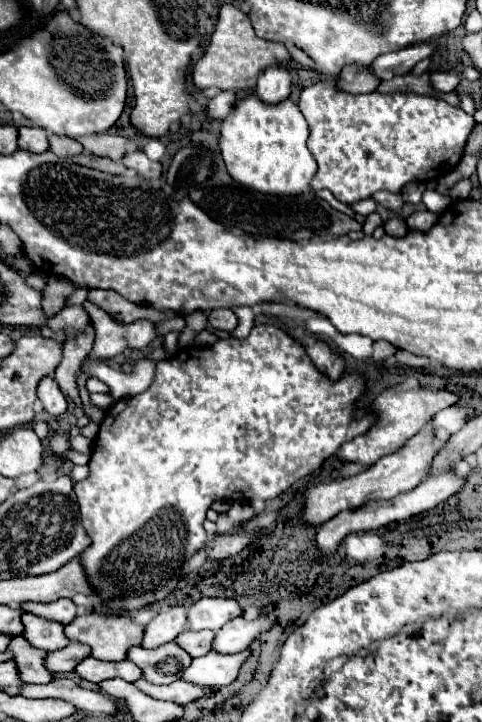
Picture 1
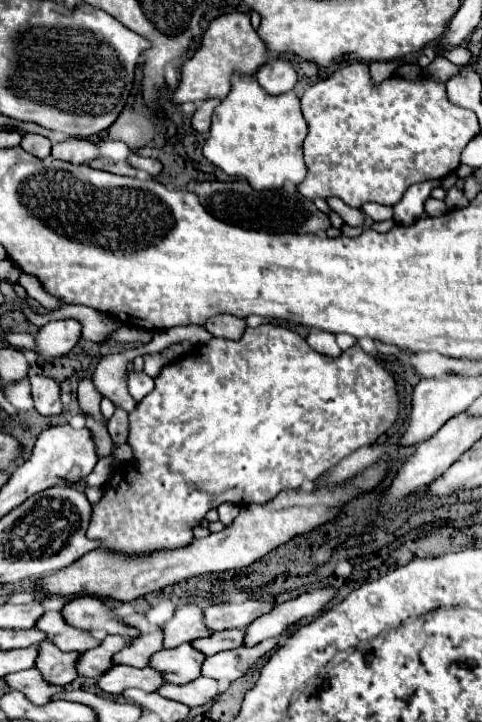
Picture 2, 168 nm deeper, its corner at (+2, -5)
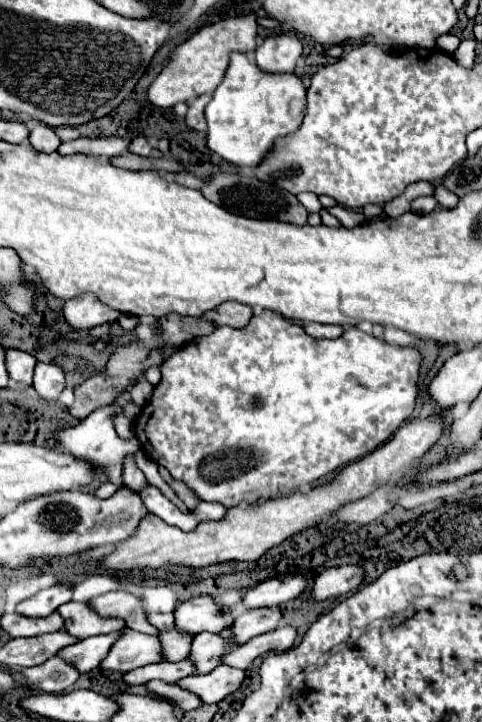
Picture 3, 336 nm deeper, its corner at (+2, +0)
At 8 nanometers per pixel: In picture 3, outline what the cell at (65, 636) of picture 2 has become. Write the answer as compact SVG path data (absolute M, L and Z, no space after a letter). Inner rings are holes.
M67 602L61 608L57 608L57 612L61 612L61 616L65 618L65 630L81 640L125 628L125 620L103 618L97 612L93 612L89 602Z

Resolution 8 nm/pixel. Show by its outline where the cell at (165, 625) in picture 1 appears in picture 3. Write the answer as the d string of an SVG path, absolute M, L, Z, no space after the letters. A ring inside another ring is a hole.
M197 596L181 602L175 610L175 624L183 632L223 632L233 626L233 614L223 612L211 596Z

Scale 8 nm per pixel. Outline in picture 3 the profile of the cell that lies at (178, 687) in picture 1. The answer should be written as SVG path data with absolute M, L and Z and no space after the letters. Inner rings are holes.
M219 664L215 670L207 674L195 674L187 676L185 680L179 680L181 688L189 688L191 692L197 692L203 702L217 704L225 696L237 692L245 680L245 670L233 668L229 664Z

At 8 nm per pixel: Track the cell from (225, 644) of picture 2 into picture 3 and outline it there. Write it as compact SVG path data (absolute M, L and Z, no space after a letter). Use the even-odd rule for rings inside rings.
M257 608L243 612L235 624L229 628L229 632L235 636L239 644L249 642L251 638L271 632L281 624L281 610L279 608Z

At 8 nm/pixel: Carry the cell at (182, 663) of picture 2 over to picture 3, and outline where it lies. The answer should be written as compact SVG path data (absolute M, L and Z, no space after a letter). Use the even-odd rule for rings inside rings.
M201 632L193 638L189 658L193 660L193 664L197 664L197 674L211 672L213 668L217 668L221 664L223 654L233 646L237 646L233 636L225 638L221 634Z

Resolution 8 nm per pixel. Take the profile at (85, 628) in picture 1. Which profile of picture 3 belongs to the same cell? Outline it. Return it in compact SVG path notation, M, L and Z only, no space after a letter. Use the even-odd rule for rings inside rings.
M147 614L147 618L159 630L159 640L161 640L161 646L163 646L165 660L179 662L179 660L189 656L191 642L193 642L195 634L177 630L173 614Z

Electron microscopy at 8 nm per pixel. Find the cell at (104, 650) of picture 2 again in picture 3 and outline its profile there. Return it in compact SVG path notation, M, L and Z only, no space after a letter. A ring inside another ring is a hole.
M125 628L121 640L113 644L113 648L109 650L109 656L101 662L101 668L131 672L135 668L155 664L161 660L163 660L161 642L157 636L149 636L149 634L141 634Z

